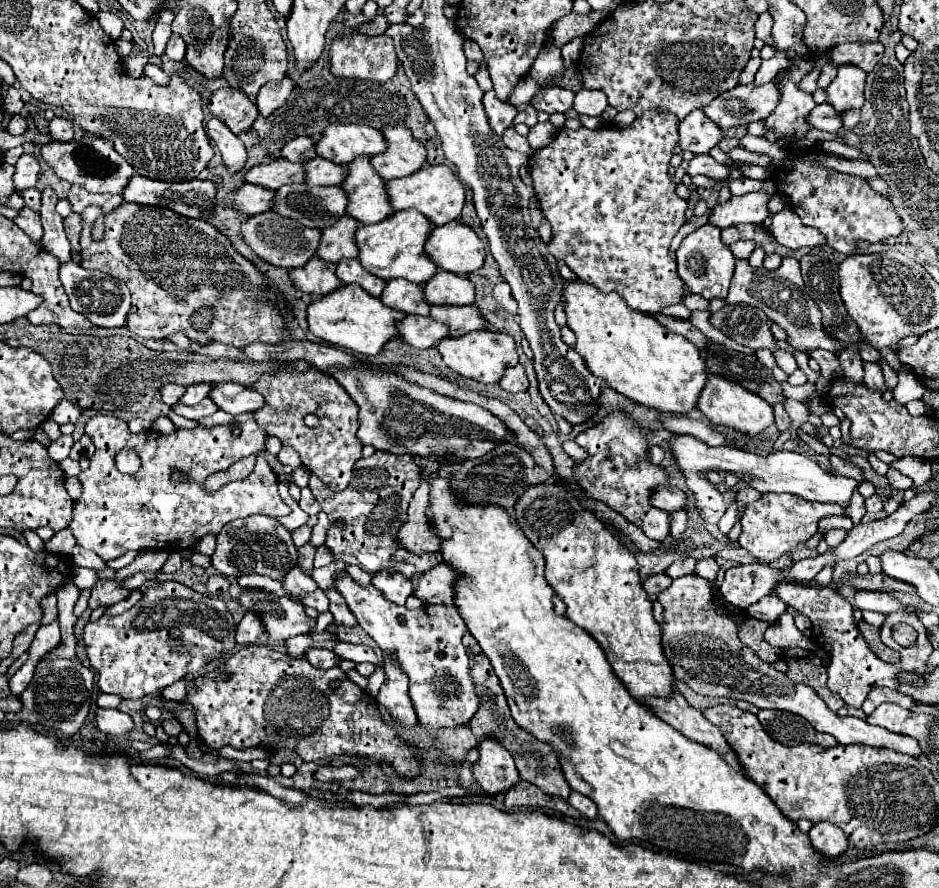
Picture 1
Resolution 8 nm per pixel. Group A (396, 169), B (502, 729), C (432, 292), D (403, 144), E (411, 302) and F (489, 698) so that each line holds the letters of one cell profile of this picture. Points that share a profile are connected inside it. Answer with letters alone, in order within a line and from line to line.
A D
B F
C
E

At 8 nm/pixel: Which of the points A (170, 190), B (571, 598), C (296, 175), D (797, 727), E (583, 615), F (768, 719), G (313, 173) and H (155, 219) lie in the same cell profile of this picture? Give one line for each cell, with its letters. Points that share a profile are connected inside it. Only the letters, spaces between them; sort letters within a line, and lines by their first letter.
A
B E
C
D F
G
H

